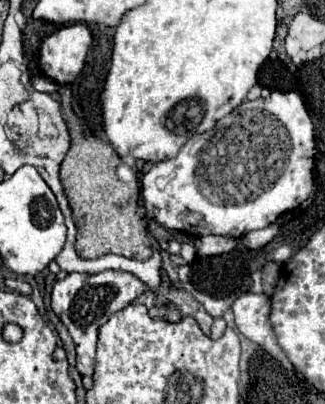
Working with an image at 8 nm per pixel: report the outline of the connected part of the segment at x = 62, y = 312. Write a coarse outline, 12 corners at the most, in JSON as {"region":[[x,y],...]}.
{"region":[[69,273],[51,309],[91,375],[97,329],[147,291],[131,273]]}

